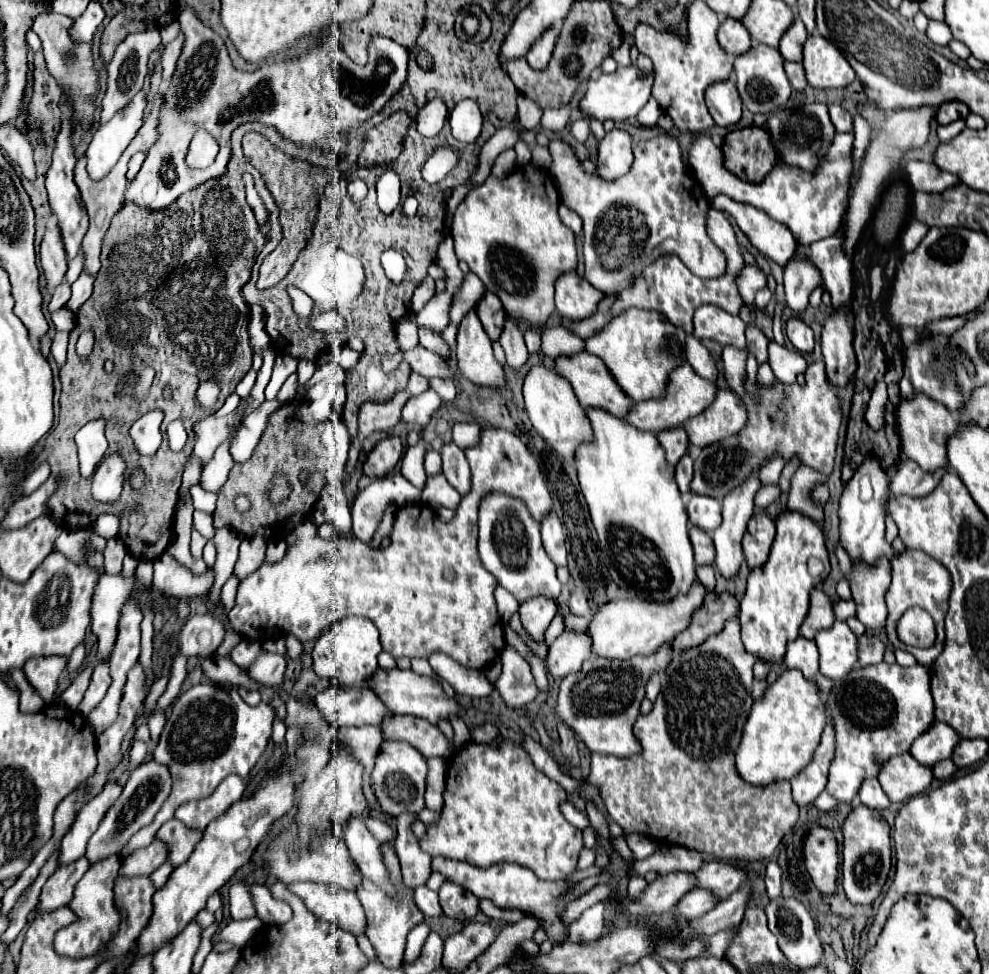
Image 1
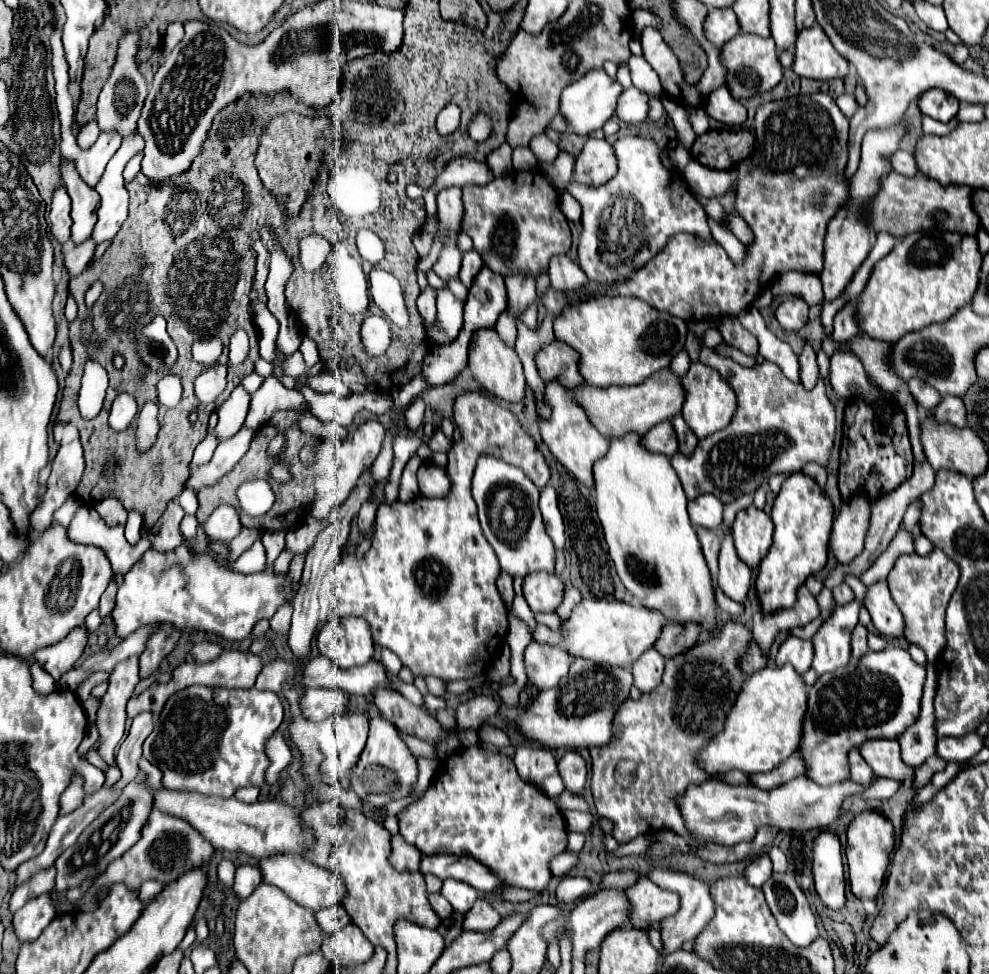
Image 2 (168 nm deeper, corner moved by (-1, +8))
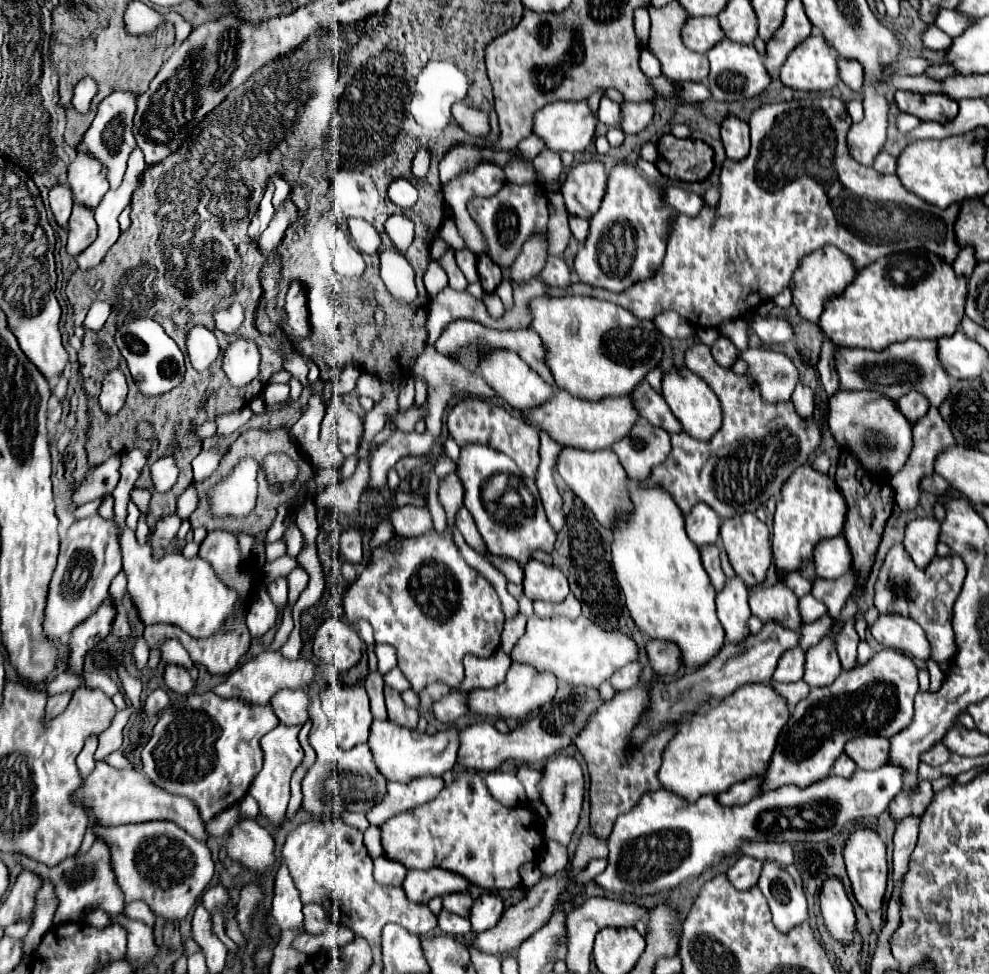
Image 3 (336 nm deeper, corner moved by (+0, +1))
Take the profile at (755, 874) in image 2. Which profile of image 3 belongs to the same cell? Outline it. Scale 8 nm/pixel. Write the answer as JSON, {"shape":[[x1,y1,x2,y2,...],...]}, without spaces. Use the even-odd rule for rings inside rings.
{"shape":[[742,856,726,872,726,876,738,890,746,890,746,888,752,888,752,886,758,884,760,870,762,870,762,862,760,860,750,858,750,856]]}

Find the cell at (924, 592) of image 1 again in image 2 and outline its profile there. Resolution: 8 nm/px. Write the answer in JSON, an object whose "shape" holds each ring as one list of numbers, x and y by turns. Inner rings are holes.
{"shape":[[933,549,921,557,917,553,901,555,889,571,889,591,905,619,905,639,919,645,927,661,933,663,945,647,945,609,959,581,959,567,941,549]]}

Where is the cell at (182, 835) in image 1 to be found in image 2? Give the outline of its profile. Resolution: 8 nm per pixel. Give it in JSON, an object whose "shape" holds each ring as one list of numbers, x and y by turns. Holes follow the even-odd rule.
{"shape":[[153,809,153,813,147,819,147,825,143,827,141,839,119,859,115,859,107,871,95,881,95,885,85,893,83,899,77,901,77,909,81,911,93,911,97,909,95,905,95,889,113,885,113,883,125,883,129,889,137,889,143,881,147,879,157,879,163,885,175,881,177,877,181,877,185,871,189,871,193,865,203,865,205,861,209,861,213,857,215,849,211,847,211,843,205,837,199,837,199,833,195,833,195,829,191,829,191,825,187,825,187,821,183,821,181,817,171,817,171,813,159,813,159,809]]}

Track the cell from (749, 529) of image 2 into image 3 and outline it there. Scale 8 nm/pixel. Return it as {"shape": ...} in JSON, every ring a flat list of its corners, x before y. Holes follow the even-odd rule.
{"shape":[[744,512,740,516,728,518,720,526,720,538,724,544,724,550,728,554,728,560,734,568,734,572,748,584,748,588,764,582,766,570,772,562,772,546,770,546,770,532,764,522,760,522,754,514]]}

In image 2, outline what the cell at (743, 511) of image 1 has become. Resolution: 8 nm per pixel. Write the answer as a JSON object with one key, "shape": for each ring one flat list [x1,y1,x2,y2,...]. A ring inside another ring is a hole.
{"shape":[[727,531,721,541,717,583,725,591,727,597,731,597,739,603,745,599,745,595,751,587,751,569,737,557,731,531]]}

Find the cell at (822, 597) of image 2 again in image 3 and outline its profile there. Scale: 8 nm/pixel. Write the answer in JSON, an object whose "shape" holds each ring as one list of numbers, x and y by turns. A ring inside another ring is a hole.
{"shape":[[810,594,808,596,802,596,798,600,798,610,800,610,800,616,802,616,802,622,804,624,810,624,816,618,820,618,820,616,826,614,826,606,820,604,818,600,814,600]]}

